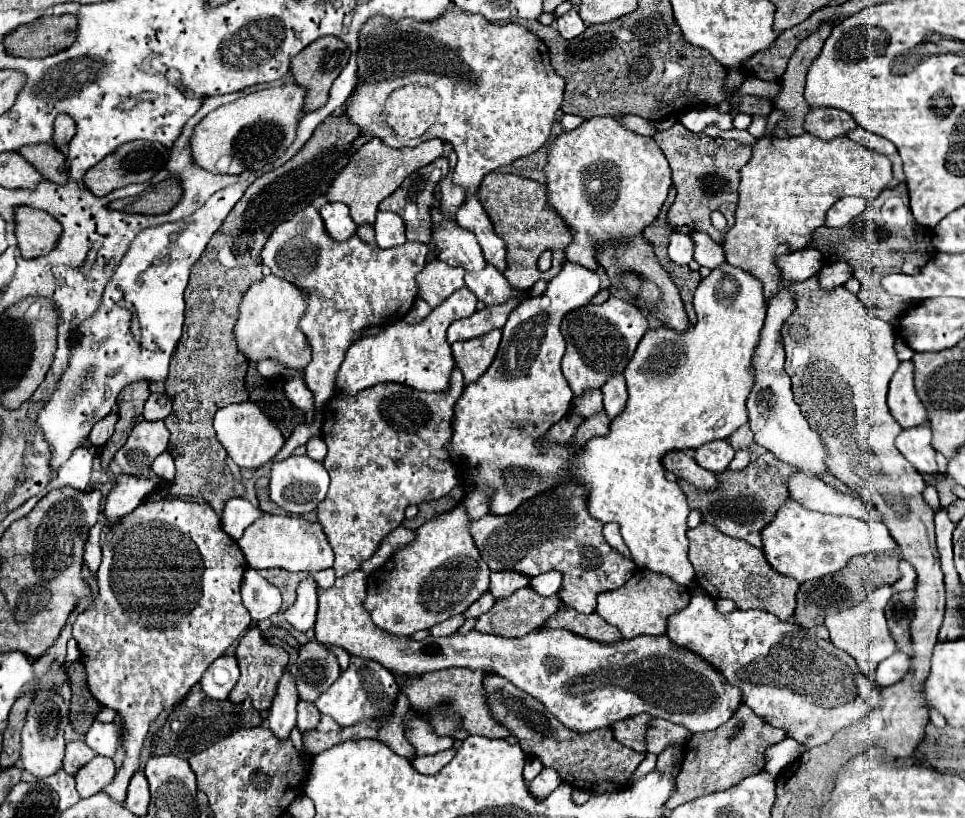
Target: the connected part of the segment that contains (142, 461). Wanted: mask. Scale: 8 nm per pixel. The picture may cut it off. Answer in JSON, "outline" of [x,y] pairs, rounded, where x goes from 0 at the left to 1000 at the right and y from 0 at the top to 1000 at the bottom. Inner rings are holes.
{"outline":[[[168,513],[164,516],[143,516],[133,533],[133,540],[120,553],[118,565],[122,565],[124,575],[135,582],[155,584],[158,565],[174,548],[176,528]]]}

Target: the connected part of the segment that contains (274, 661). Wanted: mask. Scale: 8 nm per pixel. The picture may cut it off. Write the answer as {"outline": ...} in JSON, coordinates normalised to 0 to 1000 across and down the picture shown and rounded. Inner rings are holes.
{"outline":[[[261,765],[261,768],[255,770],[255,775],[247,785],[245,807],[247,807],[247,814],[249,814],[249,831],[240,841],[236,856],[238,858],[261,856],[261,861],[267,863],[267,868],[278,868],[282,863],[284,851],[286,851],[288,834],[290,834],[294,819],[301,812],[298,809],[298,797],[292,790],[284,790],[284,787],[276,785],[272,770],[267,765]]]}

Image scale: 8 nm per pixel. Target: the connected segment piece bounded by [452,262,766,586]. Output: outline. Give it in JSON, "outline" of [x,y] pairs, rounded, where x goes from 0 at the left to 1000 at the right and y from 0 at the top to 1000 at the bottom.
{"outline":[[[587,320],[582,325],[582,333],[578,337],[572,340],[572,345],[568,347],[566,357],[562,362],[555,362],[555,364],[547,364],[547,367],[541,367],[526,386],[524,391],[524,399],[520,401],[520,418],[518,418],[518,425],[516,425],[516,433],[510,443],[510,447],[504,452],[504,457],[499,457],[499,462],[495,462],[495,467],[489,467],[487,472],[481,474],[477,489],[473,491],[470,496],[470,516],[468,516],[468,557],[470,562],[479,560],[479,572],[481,572],[481,579],[485,579],[485,584],[489,584],[489,589],[493,589],[493,597],[510,597],[510,609],[508,609],[508,626],[510,628],[528,628],[533,626],[533,621],[537,621],[541,614],[545,614],[547,609],[568,599],[568,597],[574,597],[578,594],[578,589],[582,589],[582,584],[599,584],[603,592],[607,592],[611,597],[611,606],[609,606],[609,623],[616,633],[624,636],[624,638],[640,638],[642,641],[642,648],[645,648],[645,658],[653,672],[653,680],[657,685],[657,689],[661,694],[672,694],[672,697],[678,697],[678,699],[684,699],[684,702],[690,702],[694,704],[698,711],[707,714],[707,716],[719,716],[719,697],[717,697],[717,689],[713,685],[713,658],[711,658],[711,648],[713,648],[713,628],[715,628],[715,619],[713,619],[713,609],[709,604],[709,599],[703,594],[703,589],[692,589],[690,587],[690,572],[686,570],[686,560],[692,555],[692,553],[698,553],[698,550],[719,550],[719,548],[725,548],[742,535],[754,535],[759,528],[763,528],[769,518],[775,516],[775,506],[773,506],[773,489],[777,484],[777,477],[781,472],[781,428],[785,423],[785,416],[788,416],[788,403],[790,403],[790,396],[792,396],[792,386],[794,386],[794,369],[792,369],[792,362],[790,362],[790,347],[773,335],[771,330],[765,330],[756,323],[748,323],[748,328],[742,328],[736,333],[734,340],[730,340],[725,345],[725,350],[721,352],[721,359],[719,359],[719,377],[721,377],[721,386],[723,386],[723,394],[719,399],[715,399],[713,403],[709,406],[701,406],[701,403],[694,403],[692,399],[684,399],[684,401],[678,401],[678,403],[672,403],[667,408],[667,413],[663,416],[661,425],[659,425],[659,433],[657,438],[653,440],[653,445],[649,447],[647,452],[647,462],[649,462],[649,472],[651,472],[651,491],[649,491],[649,501],[634,516],[634,526],[630,533],[626,535],[613,535],[609,540],[607,548],[599,548],[597,555],[595,550],[587,543],[587,545],[566,545],[566,548],[555,548],[553,540],[555,535],[564,533],[566,526],[576,518],[582,509],[585,509],[591,501],[595,482],[587,465],[582,462],[582,452],[580,452],[580,440],[584,435],[584,413],[580,408],[580,396],[584,391],[584,386],[591,381],[591,379],[597,379],[597,377],[603,377],[607,374],[613,362],[622,355],[622,340],[618,333],[611,333],[603,325],[595,325],[593,320]]]}

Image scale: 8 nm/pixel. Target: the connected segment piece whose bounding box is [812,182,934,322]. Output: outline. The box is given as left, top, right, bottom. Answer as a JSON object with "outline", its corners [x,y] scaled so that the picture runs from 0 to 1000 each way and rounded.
{"outline":[[[931,225],[924,232],[916,232],[910,244],[895,257],[893,264],[885,267],[881,274],[873,279],[858,279],[850,276],[841,289],[841,301],[852,308],[854,320],[877,320],[881,323],[885,337],[891,342],[893,352],[889,357],[891,369],[897,377],[908,377],[906,386],[918,394],[931,389],[937,379],[935,364],[924,364],[920,357],[914,355],[912,340],[922,333],[937,333],[937,335],[951,335],[953,328],[968,313],[966,289],[962,284],[953,284],[953,276],[947,271],[941,247],[939,225]]]}

